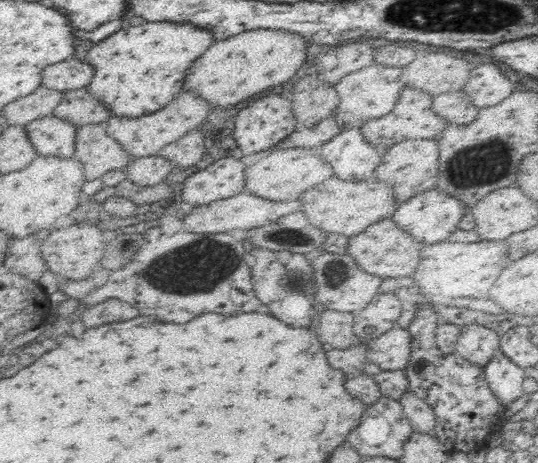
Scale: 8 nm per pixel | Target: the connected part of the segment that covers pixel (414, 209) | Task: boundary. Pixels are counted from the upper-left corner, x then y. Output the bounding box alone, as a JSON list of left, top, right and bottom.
[393,190,463,242]

